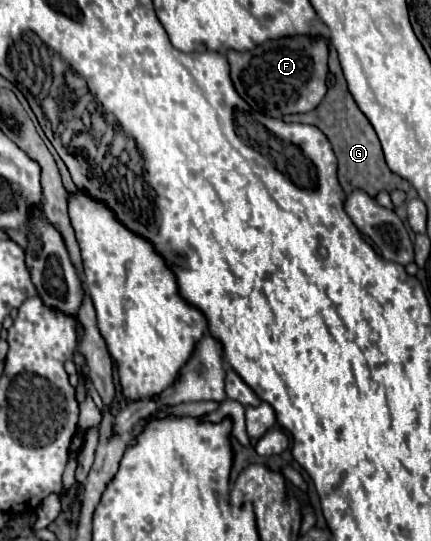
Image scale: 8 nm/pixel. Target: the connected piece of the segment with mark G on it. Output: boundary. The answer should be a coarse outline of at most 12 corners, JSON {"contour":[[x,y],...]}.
{"contour":[[336,83],[316,111],[288,115],[330,139],[346,195],[408,191],[388,169],[374,127],[346,87]]}

